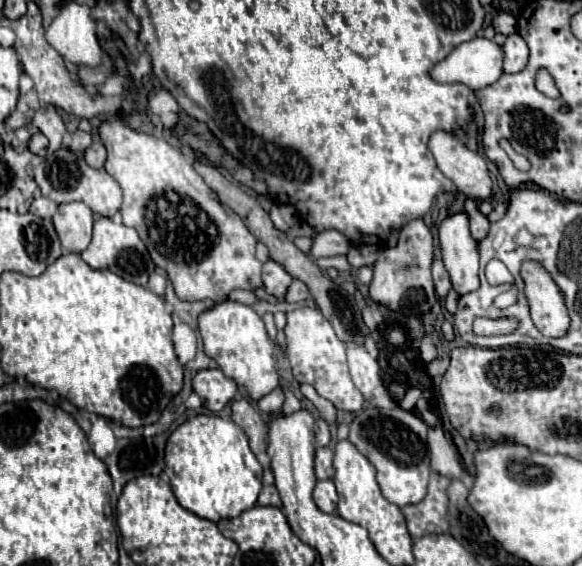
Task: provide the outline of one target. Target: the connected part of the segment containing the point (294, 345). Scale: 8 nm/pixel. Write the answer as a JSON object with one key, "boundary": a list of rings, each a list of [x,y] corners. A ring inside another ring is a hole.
{"boundary":[[[298,307],[290,313],[286,313],[286,347],[288,347],[288,359],[292,367],[292,375],[298,383],[312,385],[320,397],[332,401],[336,409],[344,411],[360,411],[364,405],[362,393],[358,393],[356,385],[350,379],[348,363],[346,363],[346,349],[344,343],[336,337],[330,321],[322,317],[318,309],[310,307]]]}

